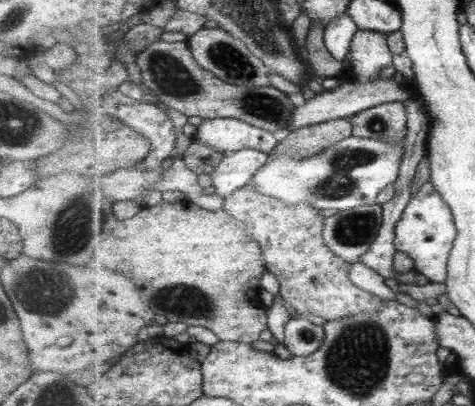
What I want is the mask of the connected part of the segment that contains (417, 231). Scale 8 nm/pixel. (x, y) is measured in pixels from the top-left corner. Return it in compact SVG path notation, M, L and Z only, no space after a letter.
M428 180L420 186L406 207L400 222L395 228L395 245L400 252L406 253L415 264L414 268L432 283L448 281L448 264L459 230L455 214L444 200L443 194Z

